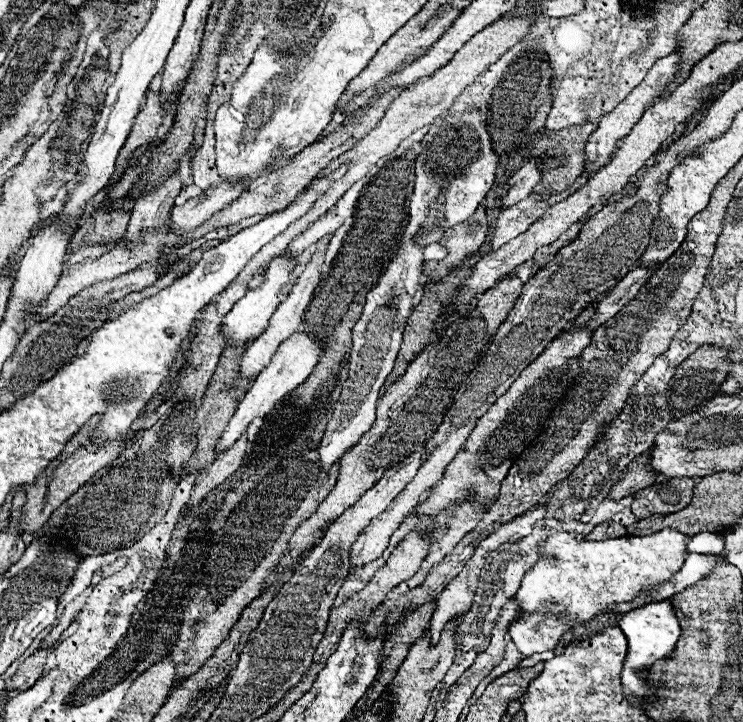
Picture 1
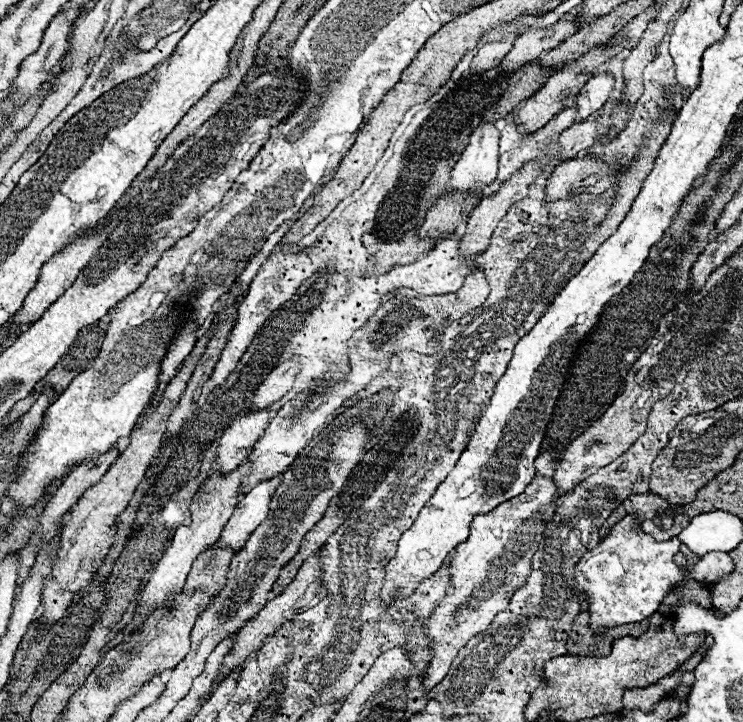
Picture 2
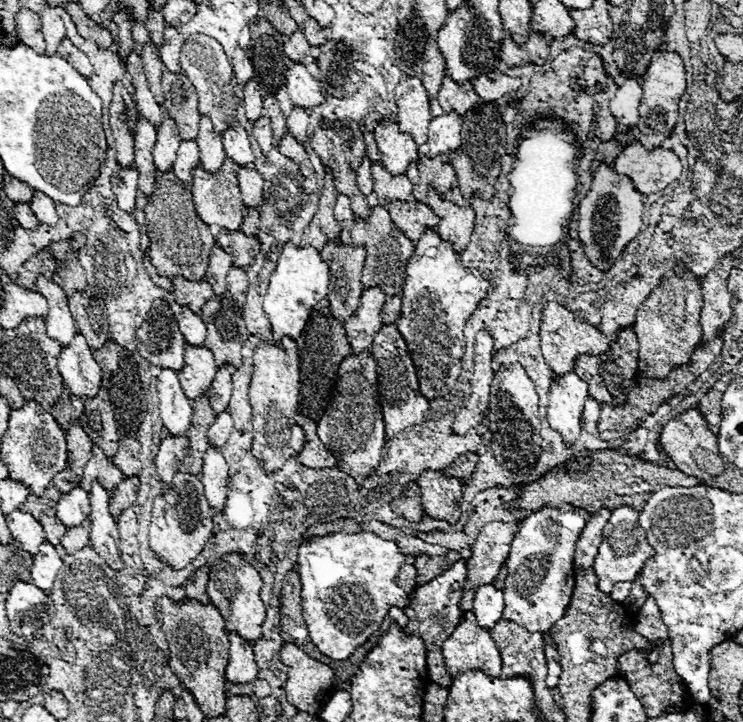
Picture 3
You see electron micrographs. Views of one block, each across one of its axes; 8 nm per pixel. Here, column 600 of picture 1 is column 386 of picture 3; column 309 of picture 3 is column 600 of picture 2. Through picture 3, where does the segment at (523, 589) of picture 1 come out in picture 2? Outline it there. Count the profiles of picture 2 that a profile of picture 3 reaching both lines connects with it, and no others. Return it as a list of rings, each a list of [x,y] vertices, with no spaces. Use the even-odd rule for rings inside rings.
[[[626,516],[622,522],[612,526],[610,534],[600,540],[594,550],[586,552],[574,570],[576,590],[588,594],[590,626],[596,630],[648,618],[658,610],[668,590],[682,582],[682,572],[674,564],[680,540],[674,536],[666,542],[656,542],[652,536],[636,528],[634,522],[634,516]]]

